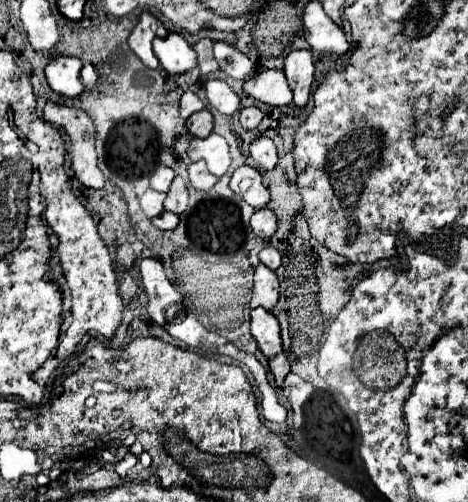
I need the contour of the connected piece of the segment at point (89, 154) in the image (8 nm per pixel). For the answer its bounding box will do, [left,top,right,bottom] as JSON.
[43,102,105,188]

